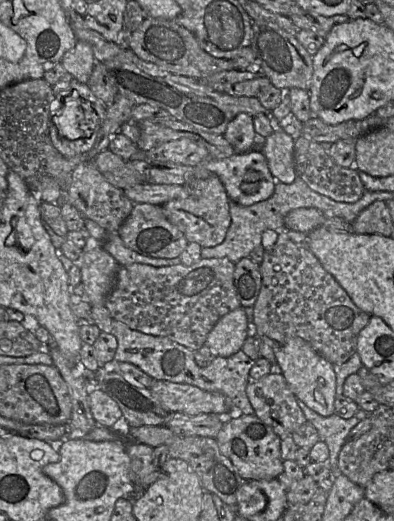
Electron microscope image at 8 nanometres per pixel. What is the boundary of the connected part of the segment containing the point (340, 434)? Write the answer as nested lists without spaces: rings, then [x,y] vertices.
[[[298,399],[297,403],[305,414],[307,421],[317,429],[320,441],[328,446],[330,479],[334,482],[335,478],[342,474],[338,466],[341,448],[359,420],[355,416],[344,419],[335,413],[330,416],[322,416],[310,409],[303,401]]]

